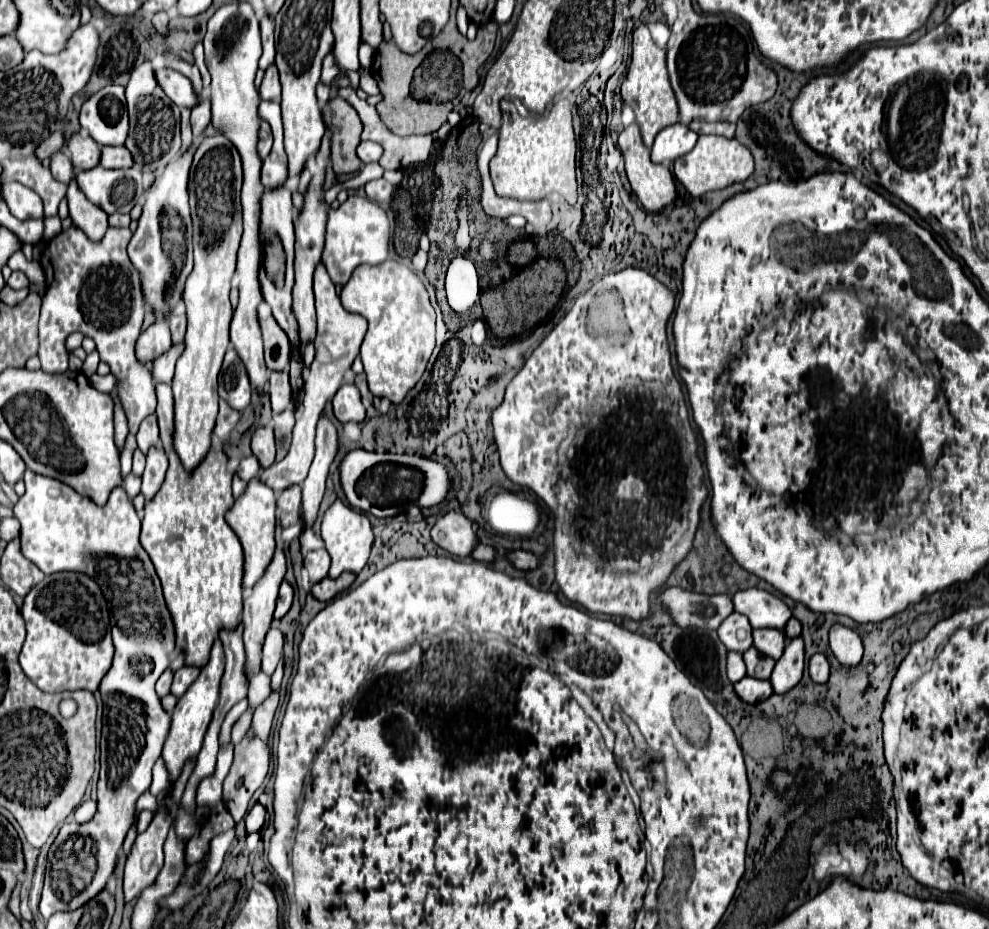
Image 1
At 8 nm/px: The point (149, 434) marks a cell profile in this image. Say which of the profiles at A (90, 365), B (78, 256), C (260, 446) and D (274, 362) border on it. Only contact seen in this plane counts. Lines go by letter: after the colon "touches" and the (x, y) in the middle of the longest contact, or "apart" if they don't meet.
A: apart
B: touches (142, 421)
C: apart
D: apart

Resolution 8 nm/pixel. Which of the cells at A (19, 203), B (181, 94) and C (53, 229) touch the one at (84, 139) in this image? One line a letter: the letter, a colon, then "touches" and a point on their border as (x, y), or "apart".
A: apart
B: apart
C: apart

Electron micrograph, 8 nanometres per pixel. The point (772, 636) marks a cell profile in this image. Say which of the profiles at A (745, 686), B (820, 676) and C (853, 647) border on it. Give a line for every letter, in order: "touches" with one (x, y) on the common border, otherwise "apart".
A: apart
B: apart
C: apart

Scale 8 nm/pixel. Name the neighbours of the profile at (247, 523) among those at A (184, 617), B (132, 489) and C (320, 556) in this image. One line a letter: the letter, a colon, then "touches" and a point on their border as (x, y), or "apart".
A: touches (239, 542)
B: apart
C: apart

